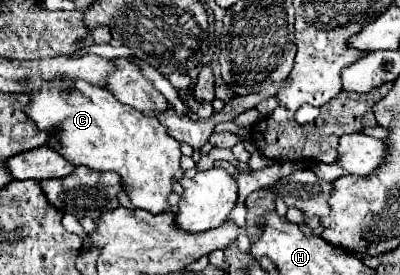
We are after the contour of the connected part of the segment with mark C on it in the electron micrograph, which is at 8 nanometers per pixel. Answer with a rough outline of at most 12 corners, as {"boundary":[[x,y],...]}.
{"boundary":[[52,80],[24,112],[70,164],[168,208],[180,144],[106,88]]}

